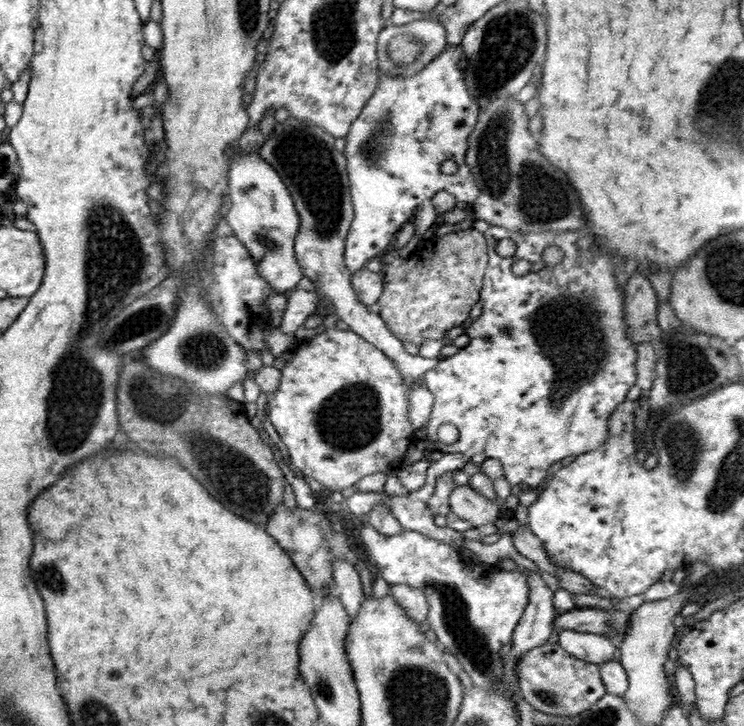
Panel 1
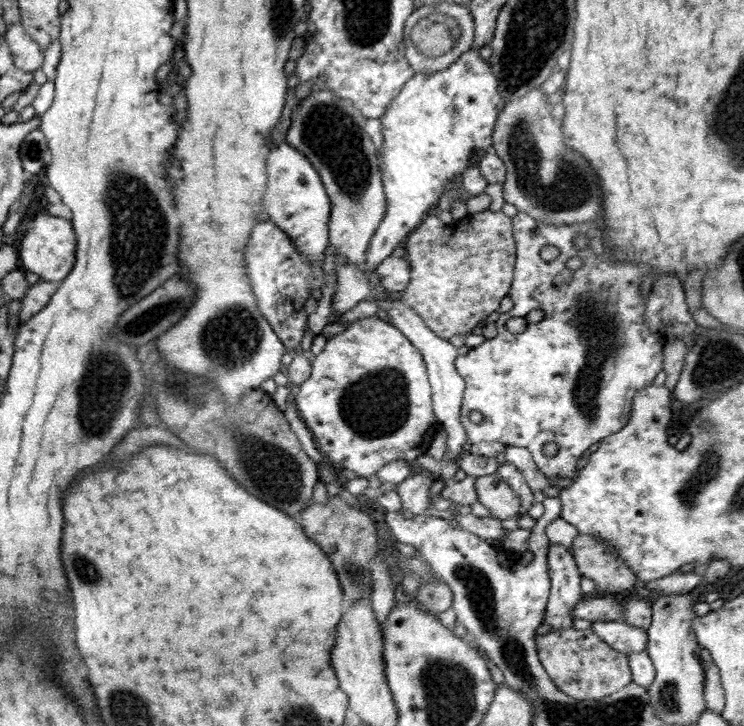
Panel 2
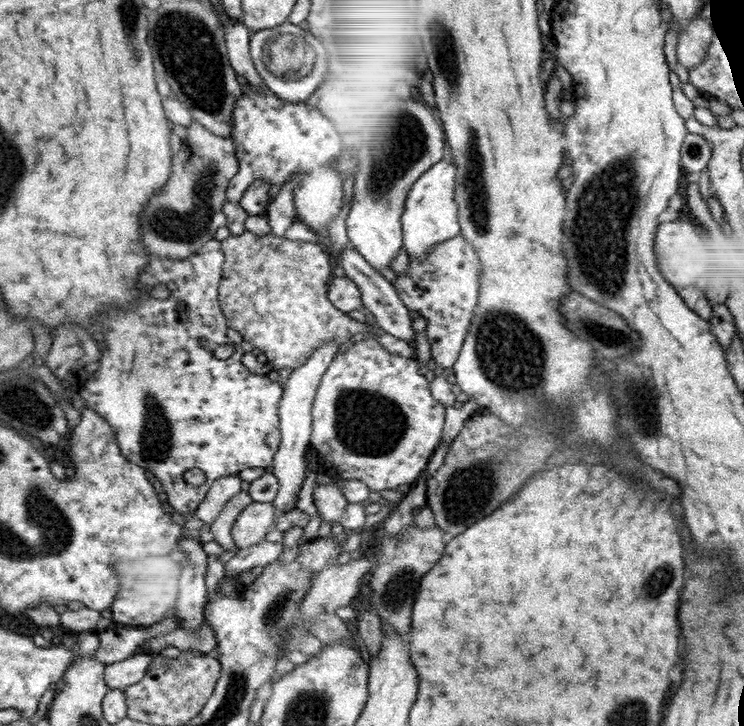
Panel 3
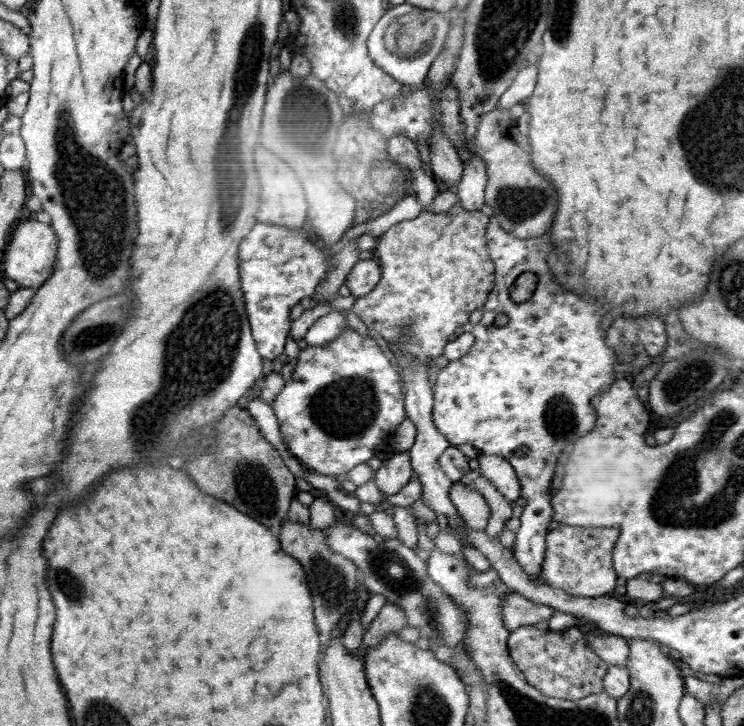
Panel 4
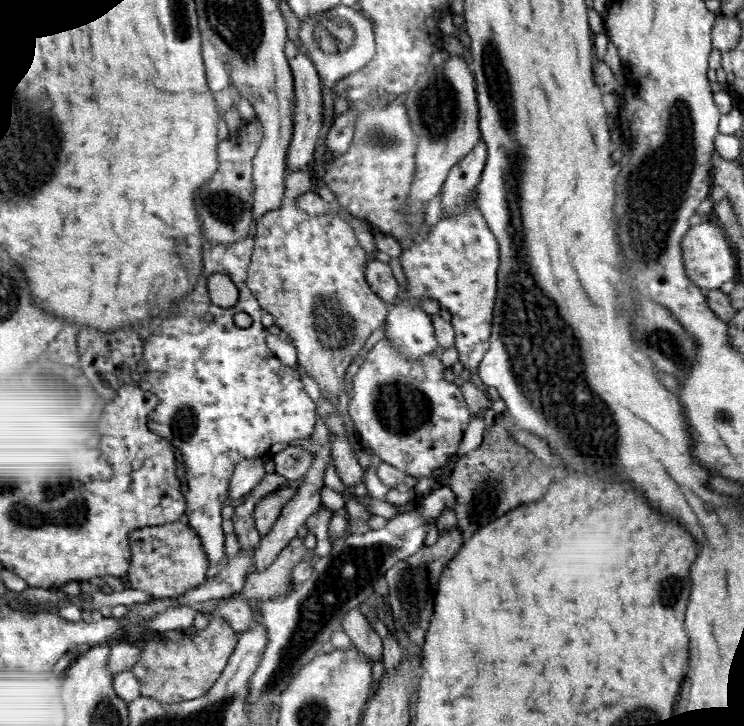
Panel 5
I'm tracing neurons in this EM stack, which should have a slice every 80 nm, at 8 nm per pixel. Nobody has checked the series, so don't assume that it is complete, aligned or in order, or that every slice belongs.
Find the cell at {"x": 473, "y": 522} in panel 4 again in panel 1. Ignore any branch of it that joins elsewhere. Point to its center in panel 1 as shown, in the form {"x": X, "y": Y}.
{"x": 465, "y": 502}

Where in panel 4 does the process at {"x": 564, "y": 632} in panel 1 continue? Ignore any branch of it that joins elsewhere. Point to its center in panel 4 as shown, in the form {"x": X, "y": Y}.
{"x": 614, "y": 650}

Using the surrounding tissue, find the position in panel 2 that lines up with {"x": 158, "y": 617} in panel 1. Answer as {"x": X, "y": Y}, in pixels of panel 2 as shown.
{"x": 186, "y": 602}

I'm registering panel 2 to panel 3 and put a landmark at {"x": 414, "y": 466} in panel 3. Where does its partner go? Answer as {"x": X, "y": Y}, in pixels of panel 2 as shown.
{"x": 330, "y": 450}

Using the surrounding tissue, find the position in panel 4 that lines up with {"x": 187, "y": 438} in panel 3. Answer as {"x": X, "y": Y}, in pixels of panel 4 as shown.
{"x": 529, "y": 412}

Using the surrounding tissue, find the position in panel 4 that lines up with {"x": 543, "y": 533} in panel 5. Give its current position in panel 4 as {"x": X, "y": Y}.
{"x": 200, "y": 533}

